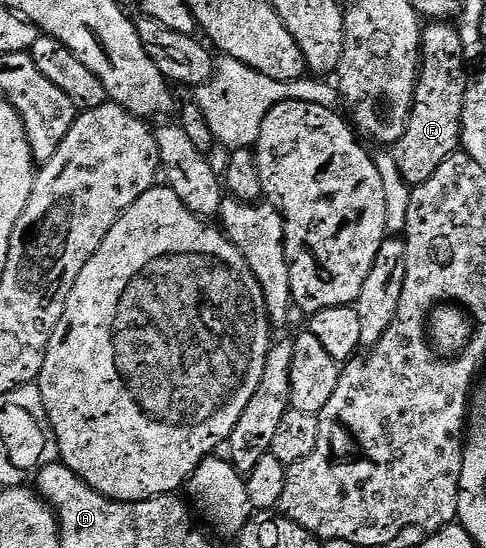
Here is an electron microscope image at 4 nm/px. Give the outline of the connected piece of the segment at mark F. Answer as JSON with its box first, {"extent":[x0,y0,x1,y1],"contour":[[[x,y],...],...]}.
{"extent":[396,22,470,187],"contour":[[[433,22],[427,24],[423,28],[422,32],[422,41],[421,41],[421,51],[419,53],[419,71],[417,78],[417,86],[414,88],[414,99],[413,99],[413,107],[412,111],[408,116],[408,120],[406,122],[405,133],[402,136],[401,140],[398,142],[396,146],[396,167],[401,175],[401,177],[409,184],[410,187],[418,186],[424,182],[427,182],[428,179],[435,174],[436,168],[440,167],[441,163],[447,161],[447,159],[451,156],[451,154],[457,152],[459,147],[461,146],[461,136],[462,136],[462,117],[463,117],[463,105],[464,99],[467,95],[467,87],[469,85],[470,79],[467,73],[466,77],[466,68],[468,69],[468,62],[465,58],[465,53],[463,51],[463,43],[461,32],[449,22]]]}

